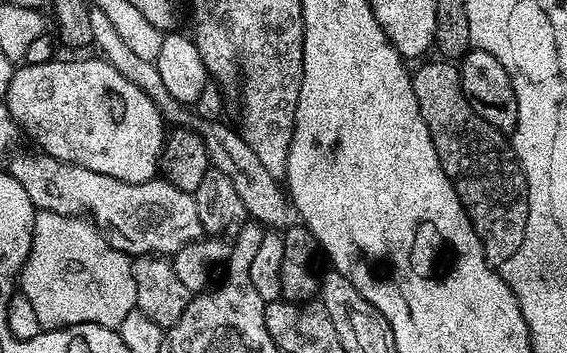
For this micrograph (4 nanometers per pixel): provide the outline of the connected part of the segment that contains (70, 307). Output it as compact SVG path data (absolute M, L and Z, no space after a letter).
M37 210L33 216L33 243L29 249L29 259L25 261L20 274L20 293L25 294L27 300L31 300L31 308L35 308L39 315L39 324L47 330L62 330L64 326L84 322L117 328L137 304L133 258L121 250L116 250L85 216Z

